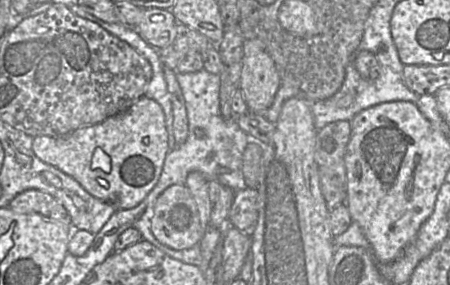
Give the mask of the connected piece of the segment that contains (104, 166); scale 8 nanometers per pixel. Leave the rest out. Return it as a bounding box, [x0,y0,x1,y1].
[32,97,170,210]

